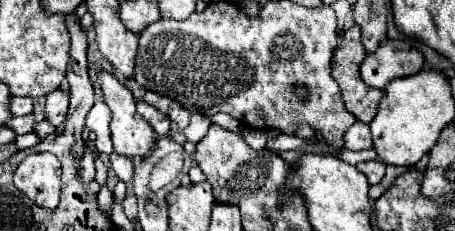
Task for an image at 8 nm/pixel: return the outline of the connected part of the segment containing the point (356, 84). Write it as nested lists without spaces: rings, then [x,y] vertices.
[[[352,25],[348,31],[344,31],[342,43],[336,47],[330,65],[332,77],[340,85],[346,109],[362,123],[370,123],[376,115],[378,101],[382,99],[384,91],[374,89],[360,79],[360,63],[364,57],[366,51],[360,43],[360,27]]]

